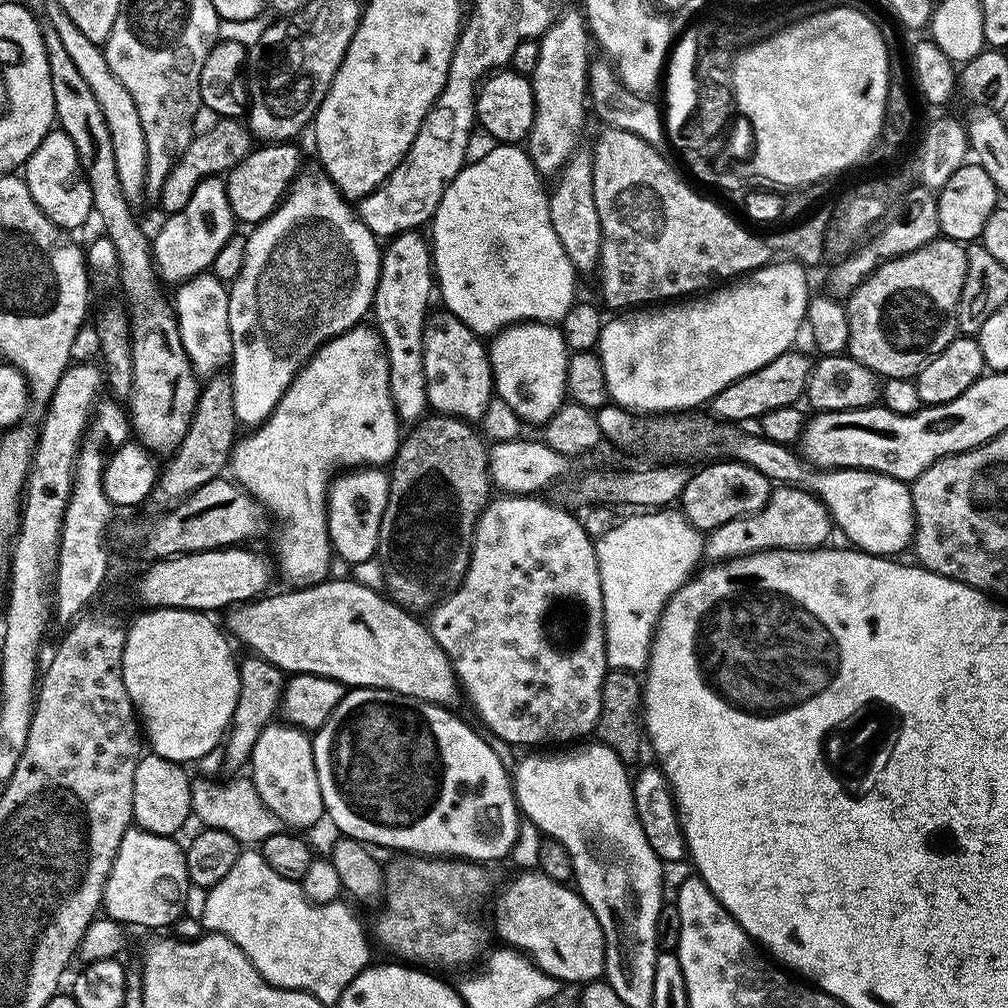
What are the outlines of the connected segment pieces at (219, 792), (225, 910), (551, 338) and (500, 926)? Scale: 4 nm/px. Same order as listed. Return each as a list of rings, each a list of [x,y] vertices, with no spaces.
[[[194,776],[190,778],[191,782],[191,808],[192,816],[197,819],[199,825],[207,828],[226,830],[232,837],[244,846],[256,846],[264,842],[268,837],[283,831],[284,825],[277,815],[274,815],[261,800],[251,777],[236,778],[230,780],[227,784],[218,784],[215,779],[203,776]]]
[[[259,850],[241,851],[230,874],[205,896],[203,927],[231,938],[274,988],[308,992],[325,1006],[335,1006],[346,986],[369,967],[368,936],[344,902],[313,904],[303,887],[277,874]]]
[[[511,324],[491,337],[488,358],[492,361],[494,392],[520,416],[525,425],[543,426],[566,403],[566,366],[570,353],[556,324]]]
[[[538,870],[524,872],[516,876],[496,898],[496,908],[492,914],[496,919],[496,932],[501,936],[507,947],[514,948],[528,958],[539,971],[565,985],[577,984],[583,986],[589,983],[588,956],[596,958],[604,955],[604,935],[598,918],[594,918],[594,910],[585,902],[575,887],[554,882],[554,878],[546,878]]]

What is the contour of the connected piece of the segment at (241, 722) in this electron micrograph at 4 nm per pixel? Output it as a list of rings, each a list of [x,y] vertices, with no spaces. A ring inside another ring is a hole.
[[[248,654],[245,657],[245,660],[241,659],[238,664],[240,671],[238,702],[222,744],[225,754],[224,768],[228,770],[240,768],[243,764],[245,767],[251,761],[254,742],[258,742],[262,730],[273,723],[275,716],[272,715],[277,715],[280,702],[284,698],[286,673],[258,655]]]

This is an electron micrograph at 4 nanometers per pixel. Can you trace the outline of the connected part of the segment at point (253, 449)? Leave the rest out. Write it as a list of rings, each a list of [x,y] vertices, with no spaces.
[[[361,322],[355,328],[351,328],[349,332],[336,336],[333,340],[326,341],[315,354],[308,359],[307,364],[301,368],[296,377],[292,379],[292,384],[284,391],[284,394],[278,406],[263,424],[253,427],[248,437],[239,439],[235,448],[232,449],[232,459],[230,461],[230,476],[235,483],[246,489],[261,506],[269,513],[272,512],[278,519],[284,523],[280,533],[276,536],[276,560],[278,572],[284,575],[285,585],[291,586],[293,589],[312,588],[316,584],[320,584],[323,580],[329,579],[332,568],[332,560],[334,561],[334,553],[332,543],[328,537],[328,490],[330,481],[334,474],[341,470],[355,470],[358,468],[366,468],[369,466],[388,466],[391,465],[392,459],[396,457],[396,452],[400,448],[402,439],[401,421],[396,414],[396,407],[392,401],[390,394],[390,370],[388,369],[388,355],[384,353],[384,343],[380,340],[380,333],[375,327],[369,326],[367,323]]]

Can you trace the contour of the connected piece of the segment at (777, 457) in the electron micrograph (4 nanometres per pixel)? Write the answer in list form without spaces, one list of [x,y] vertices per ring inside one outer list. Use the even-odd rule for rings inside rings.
[[[615,406],[599,409],[598,415],[601,437],[620,448],[632,448],[637,444],[650,455],[657,456],[655,459],[660,462],[704,462],[720,457],[739,460],[777,485],[795,486],[816,493],[828,507],[834,524],[846,532],[850,544],[859,551],[892,558],[911,545],[916,519],[912,509],[912,493],[905,481],[861,468],[814,468],[811,464],[805,464],[789,445],[767,440],[755,431],[743,432],[740,429],[743,427],[735,423],[721,422],[707,415],[652,414],[647,418],[637,418],[629,409]]]

